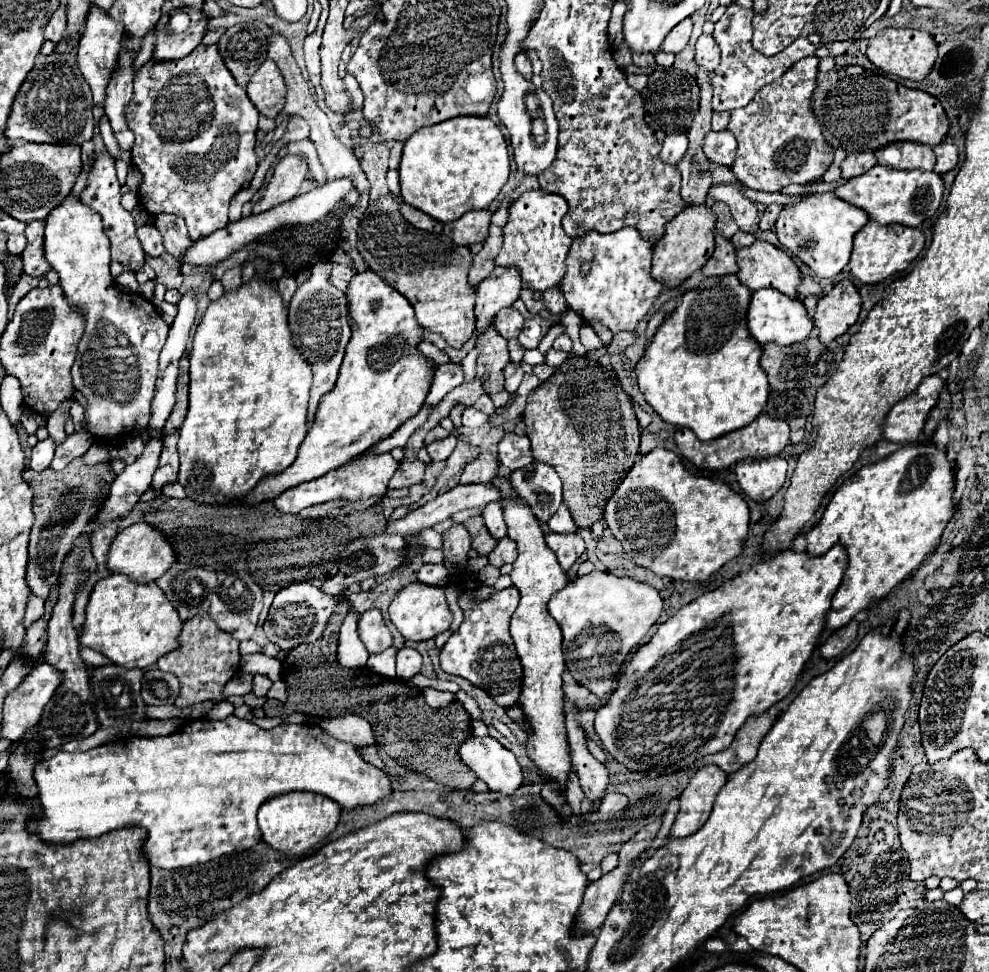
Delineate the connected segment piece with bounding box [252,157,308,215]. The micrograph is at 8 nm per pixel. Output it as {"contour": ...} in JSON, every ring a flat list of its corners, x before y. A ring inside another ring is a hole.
{"contour":[[282,157,274,169,274,175,264,189,264,195,252,207,252,215,264,213,280,203,286,203,298,195,302,181,306,179,308,165,302,157]]}

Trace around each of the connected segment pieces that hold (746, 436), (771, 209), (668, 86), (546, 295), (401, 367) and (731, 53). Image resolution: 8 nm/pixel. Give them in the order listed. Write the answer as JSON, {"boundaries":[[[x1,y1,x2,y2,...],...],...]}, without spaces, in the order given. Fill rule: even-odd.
{"boundaries":[[[768,413,758,415,758,419,754,419,748,427,742,427,738,431,732,431,720,439,714,441,700,441,696,439,696,435,690,429,680,427,676,431,676,445,682,451,682,455,692,461,696,467,702,469,712,469,712,471,724,471,728,469,732,463,738,463,742,459,754,457,754,459,762,459,762,457,770,457,770,455,778,455,782,453,782,449,790,443,790,427,786,421,782,419,772,419]],[[778,203,768,205,768,211,762,215,762,221,760,221,760,231,772,229,774,223,776,223,776,219,778,219,778,213,780,213,780,211,782,211,782,205,778,205]],[[656,69,648,77,648,85,642,89,644,107,646,107,646,123,658,131,664,129,666,133,672,131,688,131,698,107,698,83,692,75,680,69]],[[558,287,550,288,542,293,539,303,526,303,528,311,532,315,540,313,542,309,548,309,552,314,562,313,567,310,568,306,562,291]],[[370,269,352,277,346,297,352,337,346,347,336,387,320,399,314,423,300,445,292,467,280,475,268,475,240,503,258,505,262,501,276,499,298,483,318,479,328,471,342,467,378,441,390,437,424,405,434,377,434,367,432,361,418,351,422,327,418,325,408,299]],[[734,3,726,9,722,19,714,27,714,39,716,39,716,43,720,43,720,49,722,49,722,63,712,77,712,87,714,87,712,109,714,111,732,111,732,109,744,107,746,103,752,101,752,97,764,85,776,81,780,75,784,75,802,57,816,53,816,47,808,39,796,39,790,47,786,47,784,51,780,51,772,57,762,55,760,51,756,51,752,47,752,43,748,39,740,41,740,33,752,33,752,17,754,17,752,9,744,9,744,7]]]}

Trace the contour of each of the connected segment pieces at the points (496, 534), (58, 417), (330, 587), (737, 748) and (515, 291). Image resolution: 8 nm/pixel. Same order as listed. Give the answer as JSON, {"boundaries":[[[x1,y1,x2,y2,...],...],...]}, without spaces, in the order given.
{"boundaries":[[[492,503,492,505,486,505,482,509,482,517,486,521,486,527,490,531,490,535,494,539,502,539,506,537,506,523,504,523,504,511,502,511,502,505,500,503]],[[72,393,70,397,66,397,66,399,58,405,58,409,48,417,46,427,48,427,48,431,50,431,50,437,56,441,56,445,60,445,60,443,68,437,66,431,64,431,64,423,66,423,66,417,68,417,68,413,70,413,72,403,74,403,74,393]],[[338,573,338,575,334,575,332,579,328,579,328,583,322,587,322,591,324,593,328,593,328,595,338,595,338,593,342,593,342,589,344,589,344,575,342,573]],[[772,707,764,715,760,715,760,719,748,719,748,723,736,733,736,739,732,741,732,745,728,749,704,757,704,761,714,763,726,775,736,773,742,765,750,763,756,757,758,745,764,739,764,735,770,731,770,727,774,725,776,717,778,717,776,709]],[[496,267,476,289,476,335,482,335,496,313,520,297,520,275]]]}

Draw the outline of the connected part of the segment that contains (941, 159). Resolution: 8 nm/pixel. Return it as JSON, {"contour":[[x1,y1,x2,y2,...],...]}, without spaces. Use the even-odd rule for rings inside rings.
{"contour":[[940,143,940,145,934,147,934,153,936,153,936,159,938,159,936,165,934,165,934,171,938,175,944,175,958,165,958,147,956,145]]}

